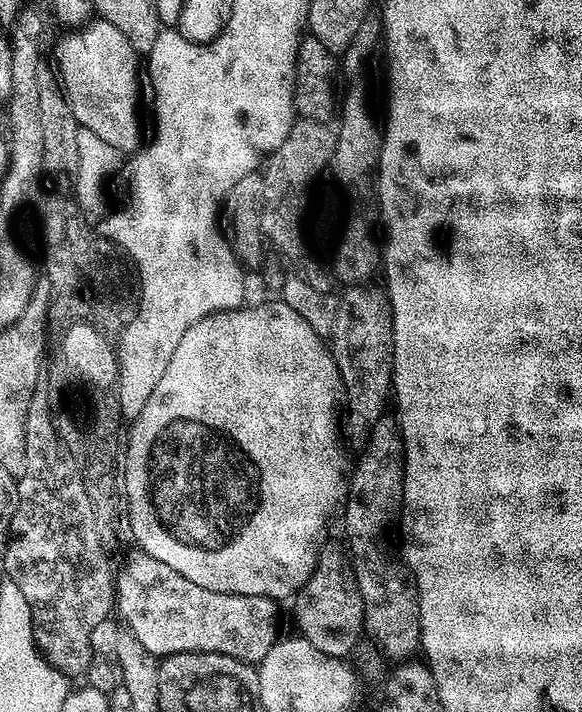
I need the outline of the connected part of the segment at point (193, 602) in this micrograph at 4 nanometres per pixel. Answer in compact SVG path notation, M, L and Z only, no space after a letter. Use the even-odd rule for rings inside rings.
M137 551L136 556L128 560L124 569L119 569L114 580L114 596L118 601L118 612L124 615L128 623L127 631L142 642L146 650L157 658L186 654L187 652L205 652L206 654L222 654L246 664L259 665L266 658L268 651L276 644L276 608L277 601L268 596L247 596L246 594L226 594L206 590L190 582L190 578L182 578L178 570L170 570L166 562L158 562L150 554Z

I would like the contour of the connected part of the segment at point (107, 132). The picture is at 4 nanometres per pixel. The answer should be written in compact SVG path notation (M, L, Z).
M93 19L87 26L73 31L76 40L64 36L64 48L54 48L60 63L60 80L64 83L67 111L78 125L94 130L98 138L110 142L117 153L132 154L141 147L140 120L136 117L136 99L140 96L140 80L136 77L138 54L134 46L110 22Z

